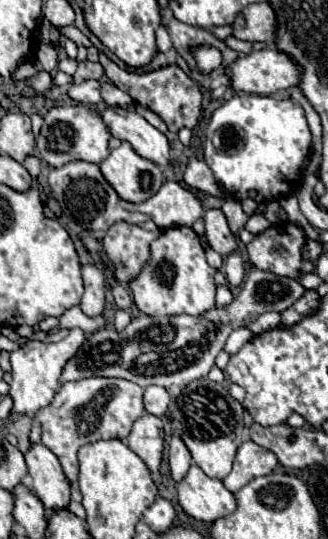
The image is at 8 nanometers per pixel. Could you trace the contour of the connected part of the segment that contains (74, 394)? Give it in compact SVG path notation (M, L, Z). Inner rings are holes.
M89 377L81 381L69 381L55 393L55 399L37 411L37 421L43 427L43 443L57 455L65 477L71 485L71 499L81 501L81 491L77 485L79 465L77 451L81 445L95 443L101 439L121 439L125 441L131 433L133 423L145 415L143 409L143 389L125 379L105 379Z

